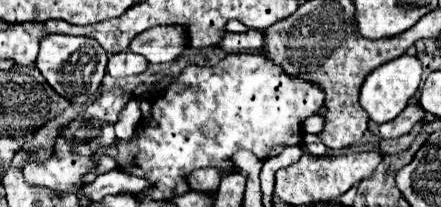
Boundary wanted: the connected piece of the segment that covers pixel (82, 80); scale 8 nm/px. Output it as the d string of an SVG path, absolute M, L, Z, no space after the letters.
M50 35L42 39L40 53L36 59L38 69L52 85L52 89L68 99L72 105L88 105L92 103L98 93L102 79L106 75L108 53L100 47L100 43L92 37L70 37L70 35Z

